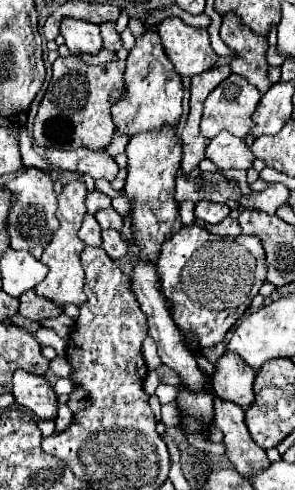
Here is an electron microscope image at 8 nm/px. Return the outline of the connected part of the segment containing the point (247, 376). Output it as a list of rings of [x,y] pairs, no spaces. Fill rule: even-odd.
[[[226,353],[216,363],[212,389],[218,397],[222,397],[222,401],[230,401],[240,409],[248,409],[254,403],[254,379],[256,371],[250,369],[246,361],[234,353]]]

